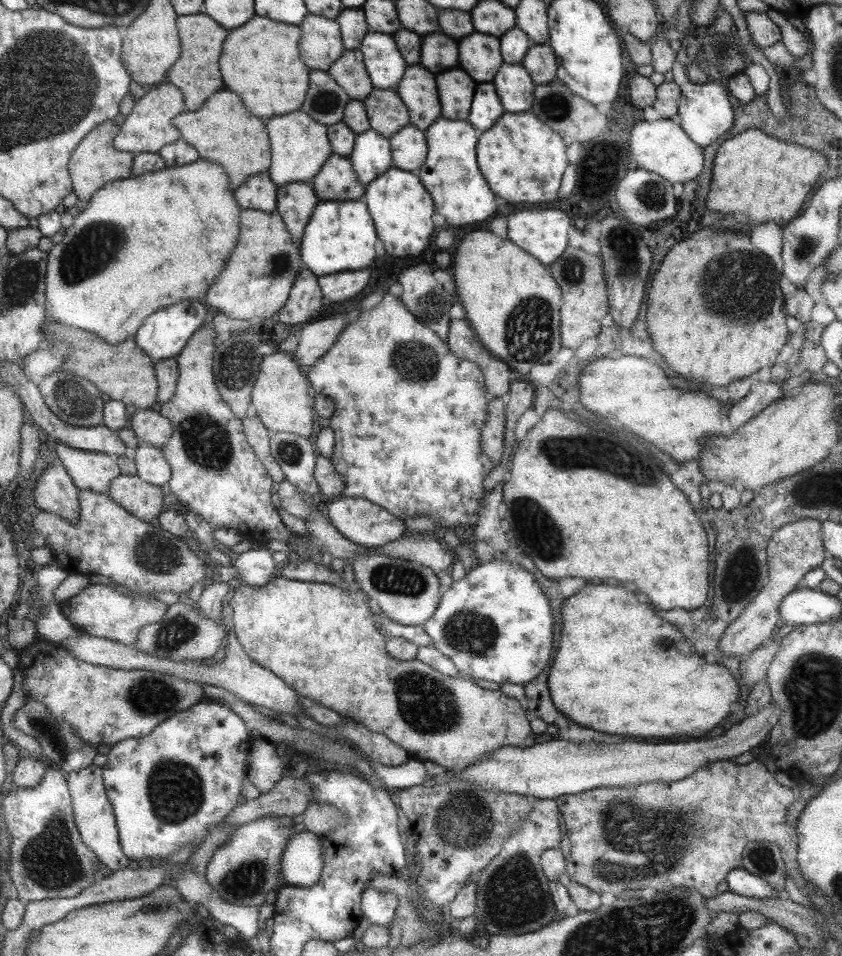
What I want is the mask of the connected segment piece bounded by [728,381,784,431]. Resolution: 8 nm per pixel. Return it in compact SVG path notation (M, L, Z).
M753 381L748 393L729 405L728 420L732 430L739 428L739 425L744 425L773 401L783 398L783 393L780 382Z

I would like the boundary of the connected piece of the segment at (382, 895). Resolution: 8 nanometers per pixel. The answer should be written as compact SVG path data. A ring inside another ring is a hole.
M365 888L360 896L363 917L375 926L387 926L392 919L396 904L396 896L388 890Z

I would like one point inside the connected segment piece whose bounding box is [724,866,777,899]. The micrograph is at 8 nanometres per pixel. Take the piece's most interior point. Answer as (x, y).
(739, 881)

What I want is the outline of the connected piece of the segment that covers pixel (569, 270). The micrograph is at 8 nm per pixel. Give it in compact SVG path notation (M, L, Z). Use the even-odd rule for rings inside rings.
M568 248L557 261L549 265L549 272L557 282L561 282L563 299L561 302L561 342L565 348L575 350L583 340L593 338L599 334L601 318L607 314L607 297L605 292L606 280L601 274L602 261L598 256L589 255L583 250Z

